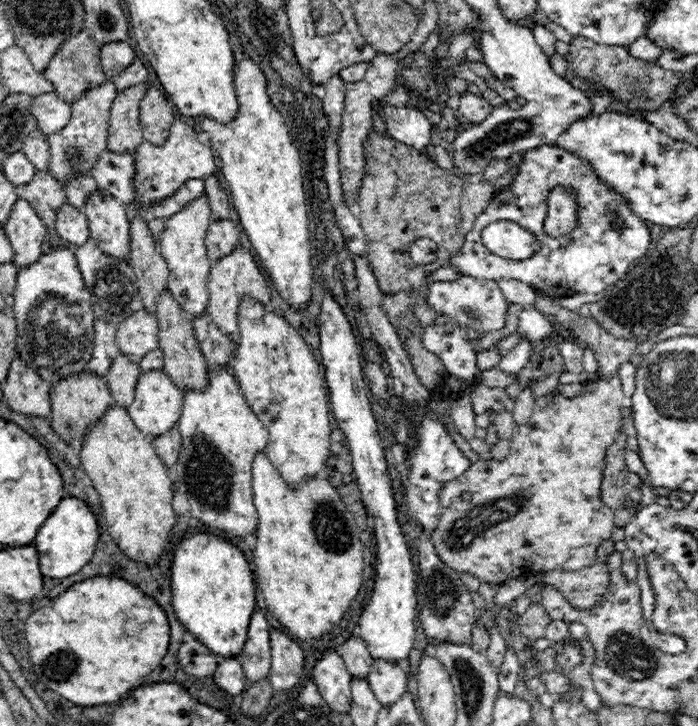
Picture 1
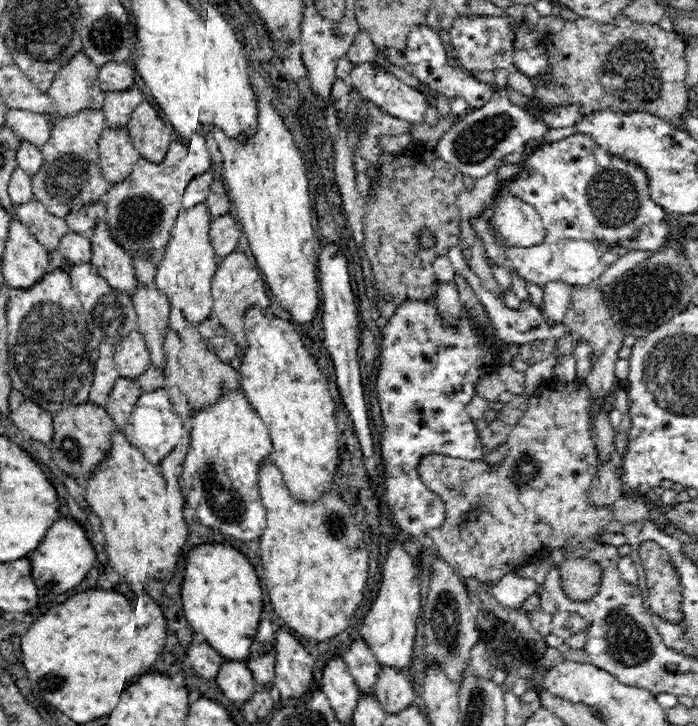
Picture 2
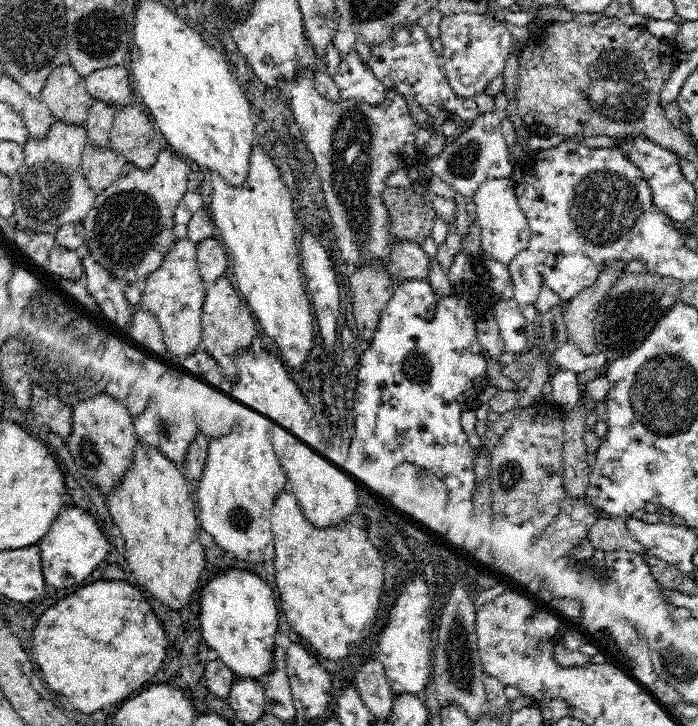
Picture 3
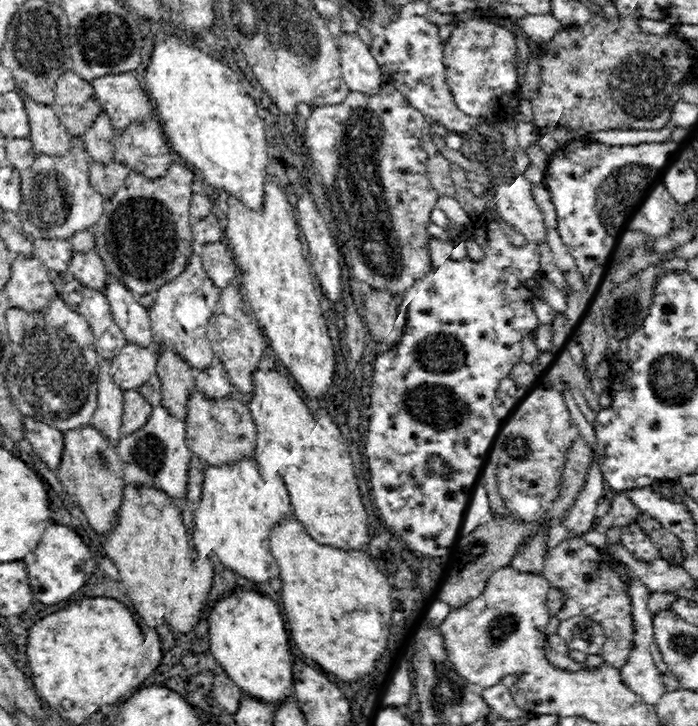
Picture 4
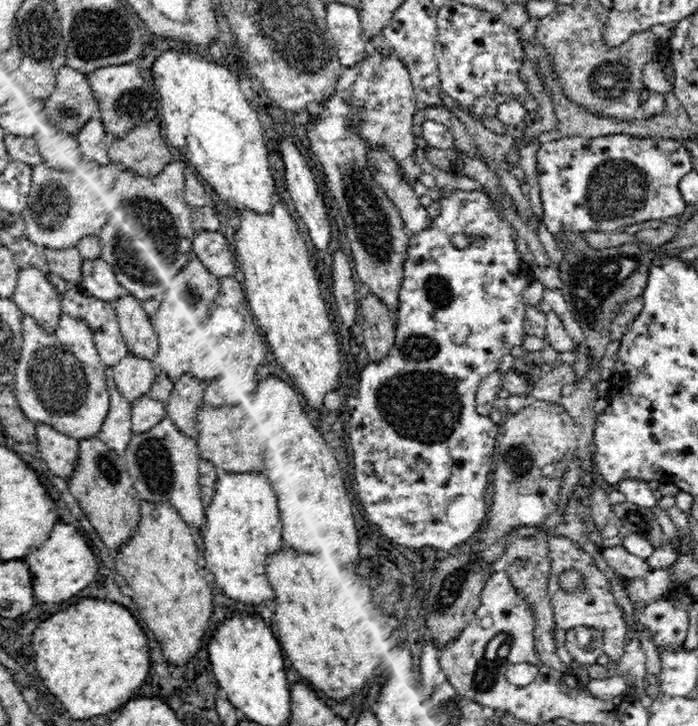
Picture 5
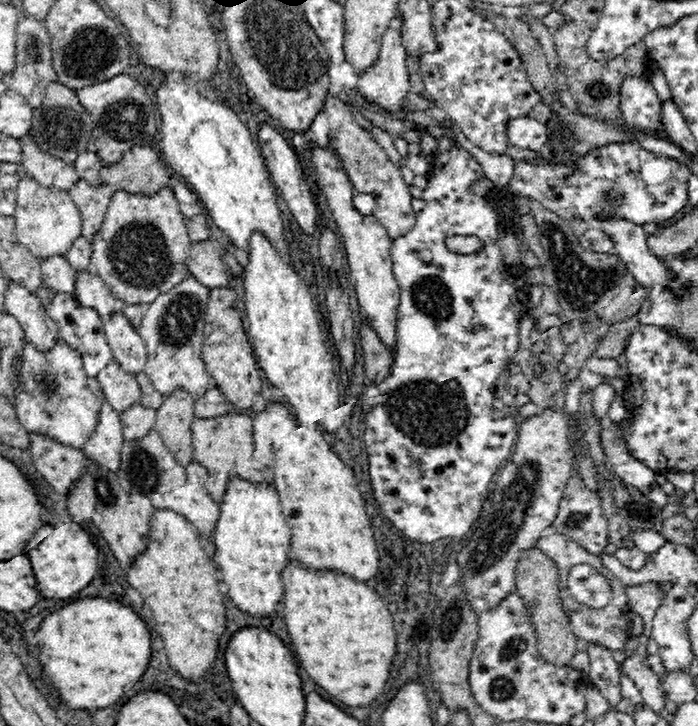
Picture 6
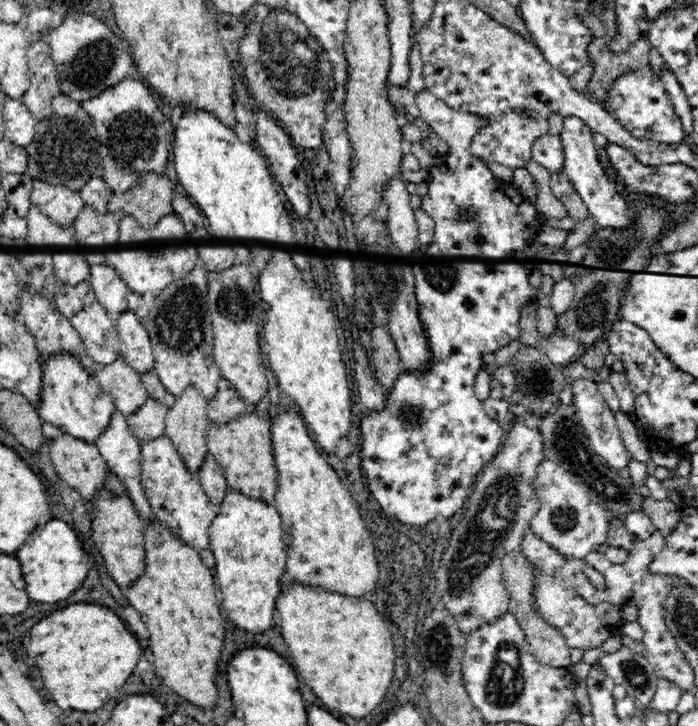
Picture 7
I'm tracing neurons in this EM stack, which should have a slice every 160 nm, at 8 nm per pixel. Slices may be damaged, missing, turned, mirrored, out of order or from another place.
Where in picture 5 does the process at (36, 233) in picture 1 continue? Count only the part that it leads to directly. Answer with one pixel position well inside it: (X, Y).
(35, 296)

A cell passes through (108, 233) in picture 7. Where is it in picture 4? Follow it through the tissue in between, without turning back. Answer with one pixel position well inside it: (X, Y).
(106, 179)

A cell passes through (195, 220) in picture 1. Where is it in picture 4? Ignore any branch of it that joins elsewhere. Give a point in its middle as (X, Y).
(180, 317)

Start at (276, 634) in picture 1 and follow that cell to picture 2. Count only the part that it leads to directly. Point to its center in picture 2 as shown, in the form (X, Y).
(294, 673)

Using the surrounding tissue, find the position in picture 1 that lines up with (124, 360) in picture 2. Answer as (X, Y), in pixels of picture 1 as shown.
(126, 349)

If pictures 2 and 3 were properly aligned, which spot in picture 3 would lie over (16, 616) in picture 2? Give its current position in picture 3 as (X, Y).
(27, 602)

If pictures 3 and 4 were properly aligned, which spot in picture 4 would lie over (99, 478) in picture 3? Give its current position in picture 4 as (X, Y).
(86, 493)

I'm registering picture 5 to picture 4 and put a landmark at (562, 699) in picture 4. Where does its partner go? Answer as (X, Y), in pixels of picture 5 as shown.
(561, 704)

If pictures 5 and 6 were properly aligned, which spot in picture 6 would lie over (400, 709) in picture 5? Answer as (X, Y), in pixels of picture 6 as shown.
(404, 700)

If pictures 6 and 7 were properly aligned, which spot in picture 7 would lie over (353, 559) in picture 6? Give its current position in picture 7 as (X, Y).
(345, 557)

